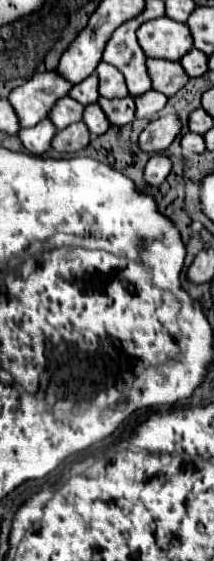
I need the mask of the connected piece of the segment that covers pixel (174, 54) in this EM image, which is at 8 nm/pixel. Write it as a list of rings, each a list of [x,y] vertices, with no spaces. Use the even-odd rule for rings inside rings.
[[[167,16],[145,22],[137,30],[137,38],[149,58],[181,60],[183,54],[193,48],[193,38],[187,24],[171,22]]]

